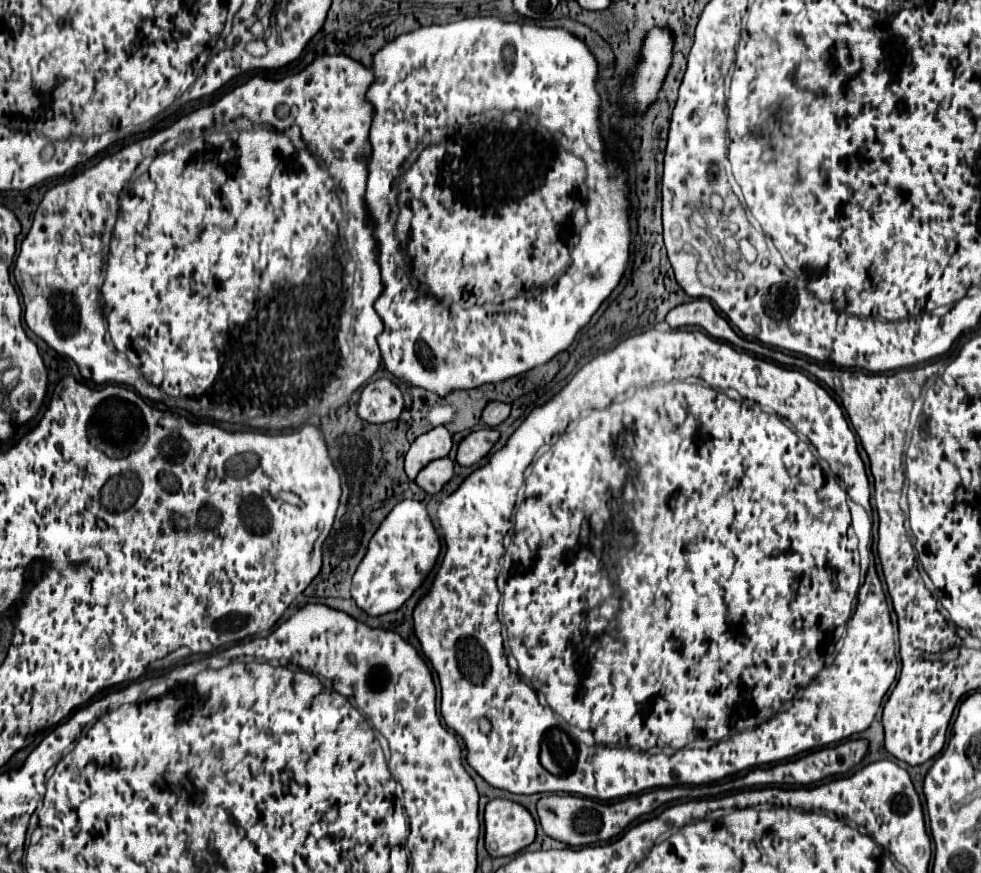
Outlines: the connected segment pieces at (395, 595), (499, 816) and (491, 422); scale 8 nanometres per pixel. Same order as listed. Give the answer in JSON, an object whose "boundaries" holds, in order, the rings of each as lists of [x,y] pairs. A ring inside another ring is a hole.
{"boundaries":[[[[420,501],[398,503],[370,539],[368,553],[352,579],[352,599],[372,617],[398,611],[434,569],[440,547],[440,535],[436,533],[426,507]]],[[[494,799],[484,811],[484,841],[492,857],[514,855],[536,837],[536,821],[528,809],[510,799]]],[[[498,401],[488,403],[488,407],[486,407],[484,413],[482,413],[482,423],[488,425],[488,427],[496,427],[496,425],[500,425],[502,421],[508,419],[510,409],[512,409],[512,407],[510,407],[508,403],[498,403]]]]}

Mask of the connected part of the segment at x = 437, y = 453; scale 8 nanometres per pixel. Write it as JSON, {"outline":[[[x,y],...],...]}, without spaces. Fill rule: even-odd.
{"outline":[[[440,425],[440,427],[434,427],[432,431],[420,435],[408,455],[406,455],[406,461],[404,461],[404,469],[406,469],[406,475],[410,479],[416,479],[416,475],[434,459],[442,459],[450,453],[452,449],[452,433]]]}

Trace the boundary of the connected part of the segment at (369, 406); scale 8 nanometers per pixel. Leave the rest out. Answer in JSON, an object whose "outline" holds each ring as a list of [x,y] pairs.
{"outline":[[[376,379],[362,389],[356,413],[368,423],[384,423],[398,419],[402,407],[404,399],[400,389],[390,379]]]}

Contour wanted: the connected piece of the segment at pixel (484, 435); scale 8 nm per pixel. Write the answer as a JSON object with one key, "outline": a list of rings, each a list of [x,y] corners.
{"outline":[[[478,429],[472,431],[458,447],[458,455],[456,461],[464,467],[472,467],[476,463],[480,463],[480,459],[484,459],[490,449],[494,447],[494,443],[500,439],[500,431],[498,429]]]}

